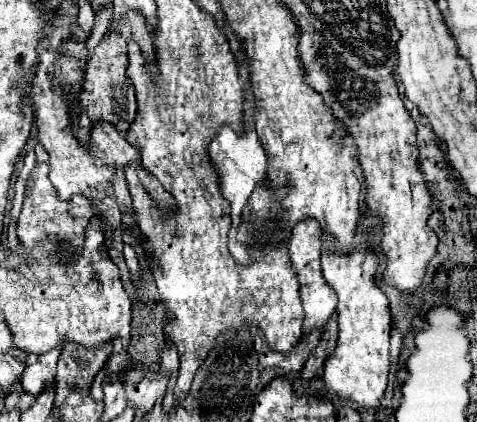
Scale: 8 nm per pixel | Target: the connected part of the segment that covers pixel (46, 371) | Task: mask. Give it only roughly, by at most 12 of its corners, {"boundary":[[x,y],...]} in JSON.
{"boundary":[[59,349],[39,355],[21,377],[37,397],[55,379]]}

